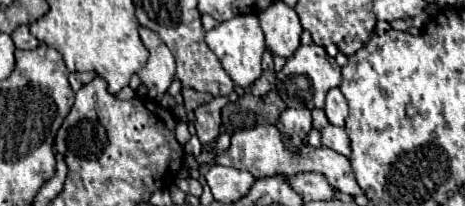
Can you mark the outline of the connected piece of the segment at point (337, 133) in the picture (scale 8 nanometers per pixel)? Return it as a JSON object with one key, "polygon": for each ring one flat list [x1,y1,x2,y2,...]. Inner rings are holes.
{"polygon":[[328,123,320,133,322,133,322,145,324,147,334,149,340,155,350,155,350,141,348,141,348,135,342,127]]}

